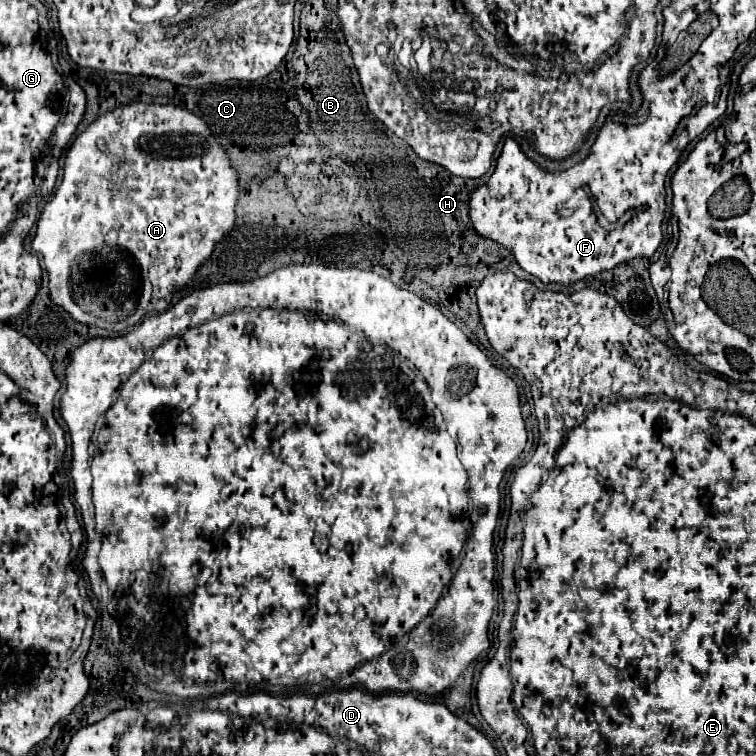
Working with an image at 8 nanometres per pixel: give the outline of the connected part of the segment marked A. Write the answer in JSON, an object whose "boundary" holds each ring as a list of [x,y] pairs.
{"boundary":[[[135,101],[99,115],[91,123],[91,127],[87,127],[81,135],[75,137],[73,145],[69,147],[65,157],[63,183],[53,193],[53,199],[47,201],[43,211],[39,213],[37,231],[31,241],[33,253],[43,255],[43,263],[49,279],[49,299],[61,309],[65,309],[77,323],[95,325],[115,333],[125,333],[127,329],[139,325],[149,313],[163,313],[169,307],[173,293],[181,291],[195,277],[195,273],[211,257],[215,243],[219,243],[233,229],[237,199],[239,199],[239,175],[231,167],[229,153],[213,135],[209,125],[195,113],[181,109],[177,105],[157,105],[157,103],[147,105],[143,101]]]}

